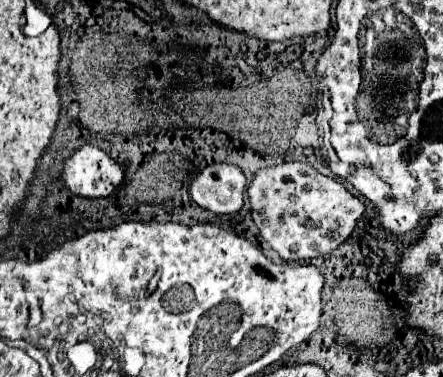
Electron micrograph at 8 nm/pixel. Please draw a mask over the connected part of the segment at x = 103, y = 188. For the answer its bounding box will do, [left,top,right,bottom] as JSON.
[60,144,124,198]

